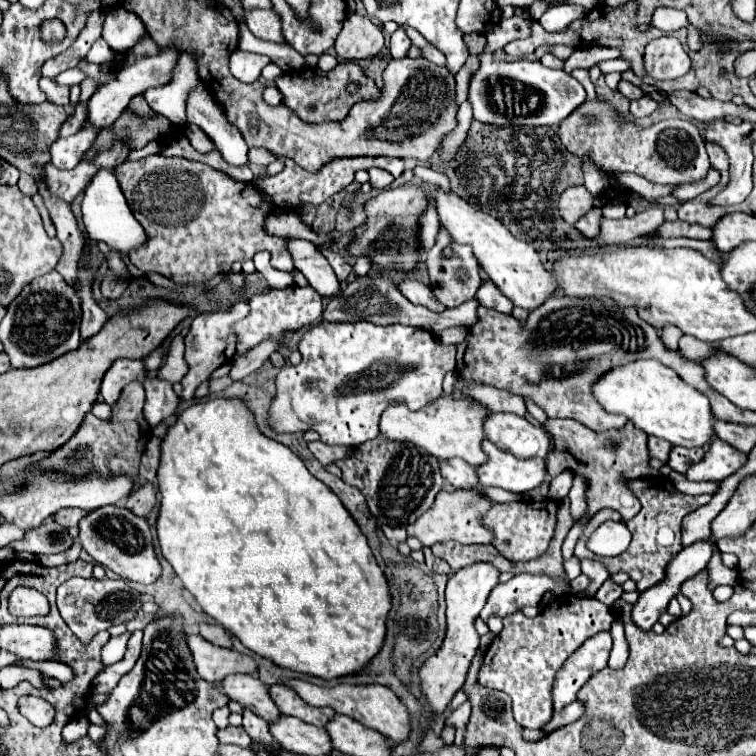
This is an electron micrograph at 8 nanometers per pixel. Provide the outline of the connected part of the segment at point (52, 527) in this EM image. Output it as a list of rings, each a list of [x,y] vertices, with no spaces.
[[[50,519],[50,523],[42,523],[36,529],[28,529],[24,533],[22,541],[10,543],[10,547],[20,553],[28,551],[32,555],[50,555],[50,553],[62,553],[74,545],[74,539],[70,537],[68,529],[58,525]]]

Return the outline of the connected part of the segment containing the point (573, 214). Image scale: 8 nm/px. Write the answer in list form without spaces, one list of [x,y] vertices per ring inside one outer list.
[[[580,185],[580,187],[568,187],[560,195],[560,203],[558,203],[560,217],[566,223],[574,225],[584,213],[588,213],[592,209],[592,201],[594,201],[594,197],[586,191],[584,185]]]

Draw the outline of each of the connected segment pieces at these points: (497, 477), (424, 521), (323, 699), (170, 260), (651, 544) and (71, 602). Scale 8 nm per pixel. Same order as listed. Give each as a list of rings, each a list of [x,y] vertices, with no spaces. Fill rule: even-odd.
[[[488,439],[482,443],[482,449],[488,453],[488,463],[476,469],[482,485],[502,487],[522,495],[536,489],[546,477],[546,459],[518,459],[492,445]]]
[[[478,487],[470,489],[470,491],[458,489],[458,491],[452,491],[452,493],[440,491],[434,505],[420,519],[416,519],[416,523],[408,525],[408,535],[418,537],[422,541],[422,545],[426,545],[426,547],[432,547],[434,543],[448,541],[448,539],[464,543],[464,545],[490,543],[492,533],[480,525],[480,517],[484,515],[484,511],[488,511],[490,505],[492,505],[490,499],[480,495]]]
[[[292,679],[286,683],[288,687],[294,687],[298,691],[298,695],[314,707],[332,707],[336,713],[344,713],[352,719],[356,719],[358,723],[362,723],[364,727],[376,729],[378,733],[382,733],[386,739],[390,739],[392,743],[402,743],[408,739],[410,735],[410,713],[406,709],[406,705],[394,695],[394,691],[390,691],[384,685],[346,685],[340,683],[336,687],[318,687],[300,679]]]
[[[146,157],[140,161],[126,161],[122,163],[114,175],[118,177],[120,189],[126,195],[126,201],[134,213],[134,217],[140,221],[140,225],[146,231],[146,243],[144,247],[138,247],[136,251],[130,251],[130,263],[144,271],[144,273],[158,273],[174,283],[182,285],[194,285],[210,281],[218,275],[222,265],[232,265],[234,261],[246,261],[252,259],[258,251],[272,253],[272,267],[280,271],[292,271],[294,263],[288,255],[286,241],[282,237],[272,237],[264,233],[264,219],[274,209],[272,203],[262,199],[260,193],[248,183],[234,181],[232,177],[204,165],[198,161],[188,159],[174,159],[174,157]]]
[[[654,477],[654,479],[638,479],[638,481],[632,481],[630,483],[630,489],[634,491],[634,495],[640,499],[642,503],[642,509],[636,517],[632,517],[630,521],[626,521],[626,527],[630,529],[632,533],[632,543],[630,547],[618,555],[618,557],[598,557],[594,555],[592,551],[586,549],[586,539],[588,535],[592,535],[592,531],[596,527],[600,527],[604,521],[612,519],[612,521],[620,521],[620,513],[612,511],[612,509],[604,509],[600,511],[592,523],[586,525],[586,529],[582,531],[578,543],[576,543],[576,549],[574,549],[574,555],[578,559],[586,559],[586,557],[592,557],[592,559],[598,559],[602,563],[606,563],[606,567],[610,569],[610,573],[618,573],[618,571],[624,571],[630,575],[630,579],[634,579],[638,583],[638,591],[646,591],[648,587],[654,587],[656,583],[664,581],[664,571],[668,567],[668,563],[676,557],[676,553],[680,551],[680,523],[682,519],[696,511],[698,507],[702,507],[704,503],[708,503],[712,497],[710,495],[696,495],[696,497],[690,497],[690,495],[684,495],[680,491],[674,489],[674,483],[670,479],[664,479],[664,477]]]
[[[72,577],[66,583],[62,583],[56,591],[56,605],[58,611],[64,619],[64,623],[72,629],[72,633],[82,641],[90,643],[90,639],[104,629],[110,629],[112,625],[126,623],[136,615],[136,611],[142,607],[142,595],[134,591],[124,579],[108,579],[104,577],[102,581],[98,579],[82,579],[82,577]]]

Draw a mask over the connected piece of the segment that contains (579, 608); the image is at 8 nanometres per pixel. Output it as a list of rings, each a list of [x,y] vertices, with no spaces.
[[[572,593],[558,597],[552,607],[546,607],[534,619],[528,619],[522,611],[516,611],[504,619],[504,629],[488,647],[478,681],[484,687],[510,693],[516,723],[528,729],[542,729],[552,717],[550,689],[556,671],[586,639],[610,629],[610,625],[612,615],[604,603],[594,597],[578,597]]]

